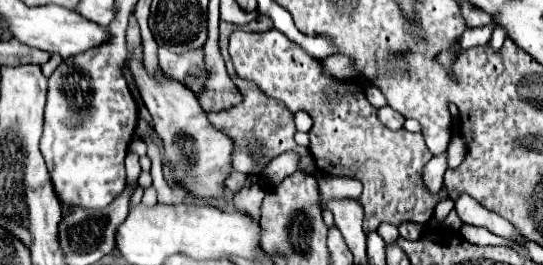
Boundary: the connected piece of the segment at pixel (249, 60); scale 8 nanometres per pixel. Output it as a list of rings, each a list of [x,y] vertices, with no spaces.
[[[280,31],[232,33],[228,51],[240,79],[254,83],[266,97],[282,101],[292,113],[300,109],[310,113],[314,119],[314,127],[308,133],[310,151],[322,173],[348,175],[362,181],[364,191],[358,201],[364,207],[364,231],[374,231],[384,221],[390,225],[402,221],[428,223],[438,199],[448,197],[444,191],[430,195],[422,185],[422,167],[432,159],[422,133],[386,129],[368,99],[354,93],[354,85],[324,77],[320,63]]]

